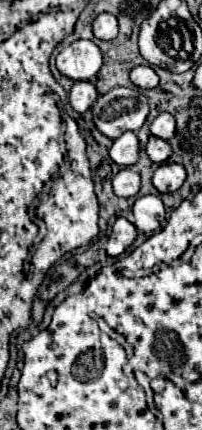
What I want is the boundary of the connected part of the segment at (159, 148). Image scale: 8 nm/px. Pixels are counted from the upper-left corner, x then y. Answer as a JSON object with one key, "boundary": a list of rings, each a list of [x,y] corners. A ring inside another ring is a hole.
{"boundary":[[[149,136],[149,144],[147,144],[147,154],[153,162],[157,164],[163,164],[169,160],[171,156],[171,146],[167,140],[161,140],[161,138],[155,138],[155,136]]]}

